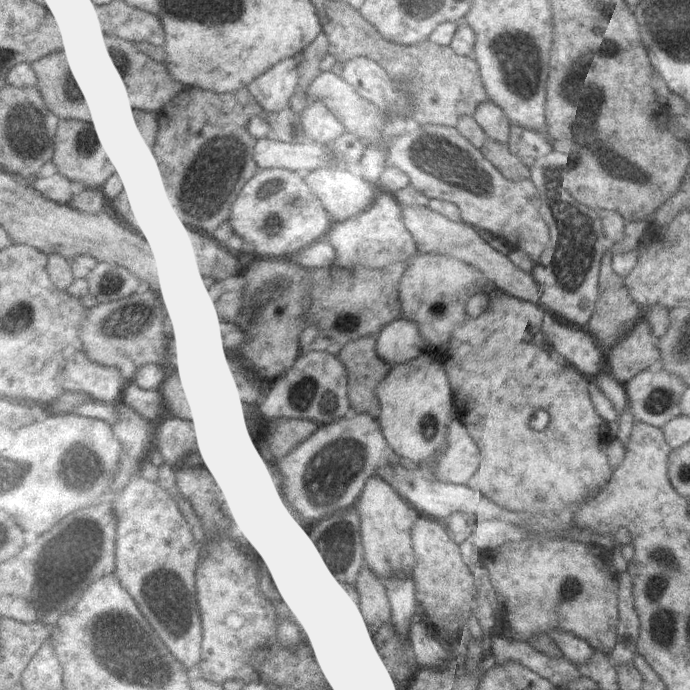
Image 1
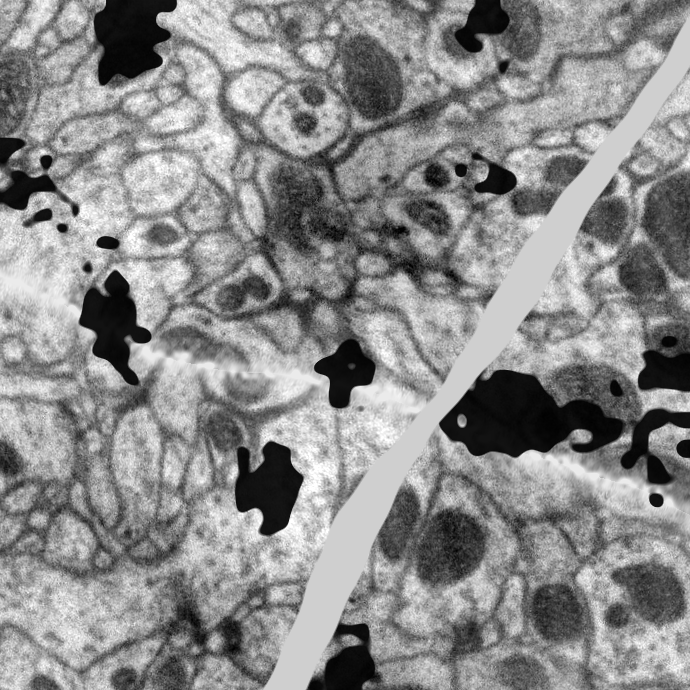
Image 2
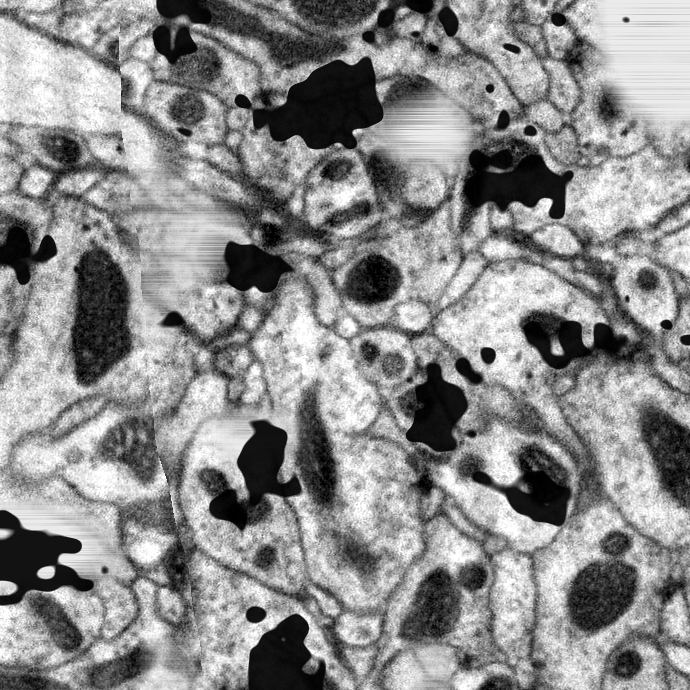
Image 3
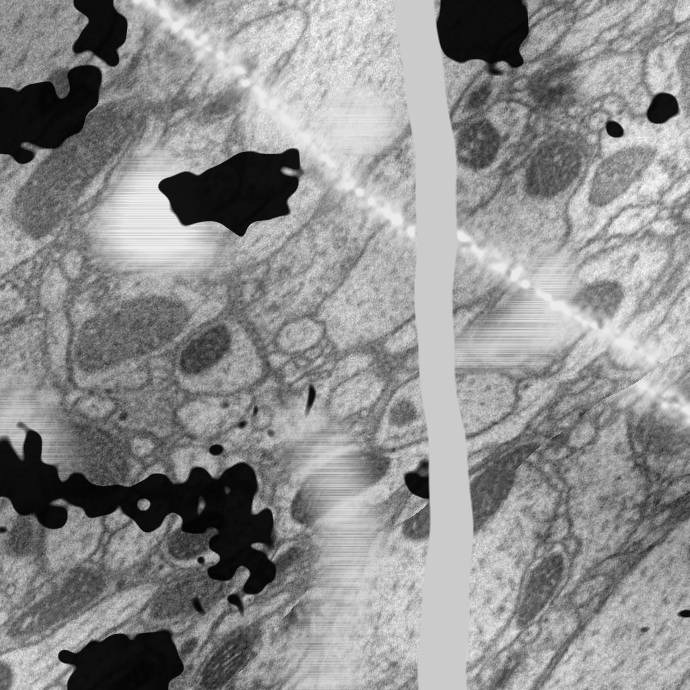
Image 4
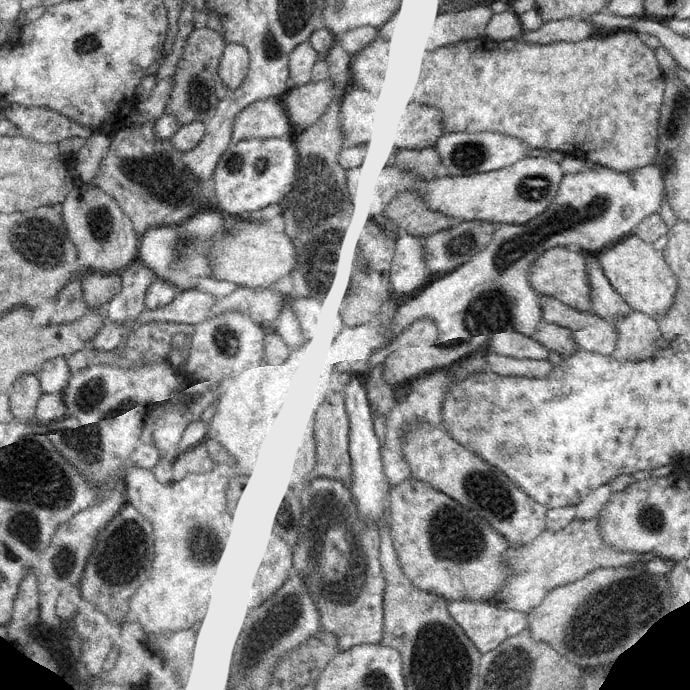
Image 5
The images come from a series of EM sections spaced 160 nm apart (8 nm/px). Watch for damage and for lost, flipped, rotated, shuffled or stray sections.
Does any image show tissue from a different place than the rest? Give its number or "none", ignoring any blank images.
4

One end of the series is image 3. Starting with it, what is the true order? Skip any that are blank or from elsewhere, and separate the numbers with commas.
3, 1, 2, 5

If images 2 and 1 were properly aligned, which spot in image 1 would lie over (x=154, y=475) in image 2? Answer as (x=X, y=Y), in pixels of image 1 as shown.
(x=419, y=576)

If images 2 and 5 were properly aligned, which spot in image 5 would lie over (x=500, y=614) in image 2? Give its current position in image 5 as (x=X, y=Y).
(x=477, y=618)

